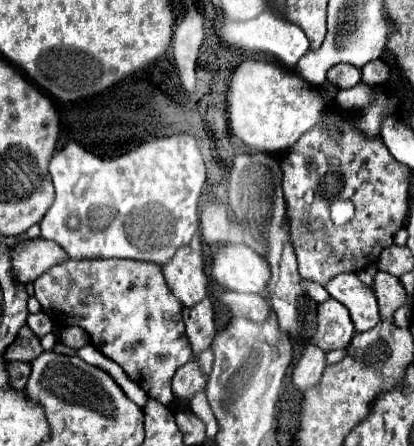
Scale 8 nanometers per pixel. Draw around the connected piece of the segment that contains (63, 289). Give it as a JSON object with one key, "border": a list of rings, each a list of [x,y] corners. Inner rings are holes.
{"border":[[[98,258],[98,260],[66,260],[64,264],[52,266],[40,278],[34,280],[34,296],[42,304],[42,310],[52,316],[56,324],[80,326],[90,336],[92,344],[110,360],[118,362],[124,372],[138,380],[146,394],[166,408],[172,406],[174,394],[170,388],[174,372],[192,358],[192,348],[184,334],[182,304],[170,292],[162,268],[154,262],[142,260],[120,260],[120,258]]]}

